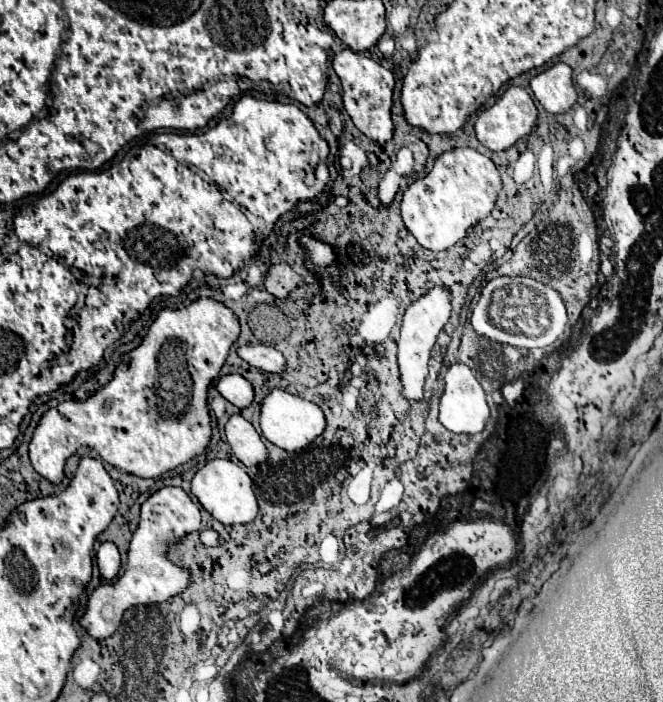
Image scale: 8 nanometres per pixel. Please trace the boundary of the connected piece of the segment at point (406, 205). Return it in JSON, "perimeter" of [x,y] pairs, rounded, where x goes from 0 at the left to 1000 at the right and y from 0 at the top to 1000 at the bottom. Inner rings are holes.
{"perimeter":[[[682,212],[658,226],[652,244],[640,255],[609,272],[606,312],[633,349],[649,358],[673,358],[745,298],[754,269],[754,246],[736,224],[715,212]]]}

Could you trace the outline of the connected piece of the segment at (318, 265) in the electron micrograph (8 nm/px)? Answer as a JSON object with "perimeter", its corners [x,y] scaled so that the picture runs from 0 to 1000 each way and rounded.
{"perimeter":[[[456,338],[452,346],[462,352],[462,380],[474,389],[474,392],[483,392],[495,377],[507,375],[507,363],[504,363],[504,355],[474,338]]]}

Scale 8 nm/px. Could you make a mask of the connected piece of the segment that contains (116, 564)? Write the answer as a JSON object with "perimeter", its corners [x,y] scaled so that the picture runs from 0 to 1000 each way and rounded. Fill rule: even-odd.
{"perimeter":[[[154,774],[145,788],[145,802],[151,811],[151,819],[160,828],[169,828],[178,819],[181,811],[181,788],[172,774]]]}

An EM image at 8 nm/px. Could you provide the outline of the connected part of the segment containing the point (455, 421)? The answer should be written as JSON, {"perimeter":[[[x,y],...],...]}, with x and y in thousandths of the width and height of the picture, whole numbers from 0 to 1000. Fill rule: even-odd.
{"perimeter":[[[697,517],[682,520],[673,531],[673,554],[664,566],[664,594],[661,594],[661,600],[682,617],[715,620],[715,617],[724,617],[730,611],[736,594],[739,594],[739,580],[733,574],[730,554],[724,551],[718,537],[712,534],[709,523],[697,520]]]}

